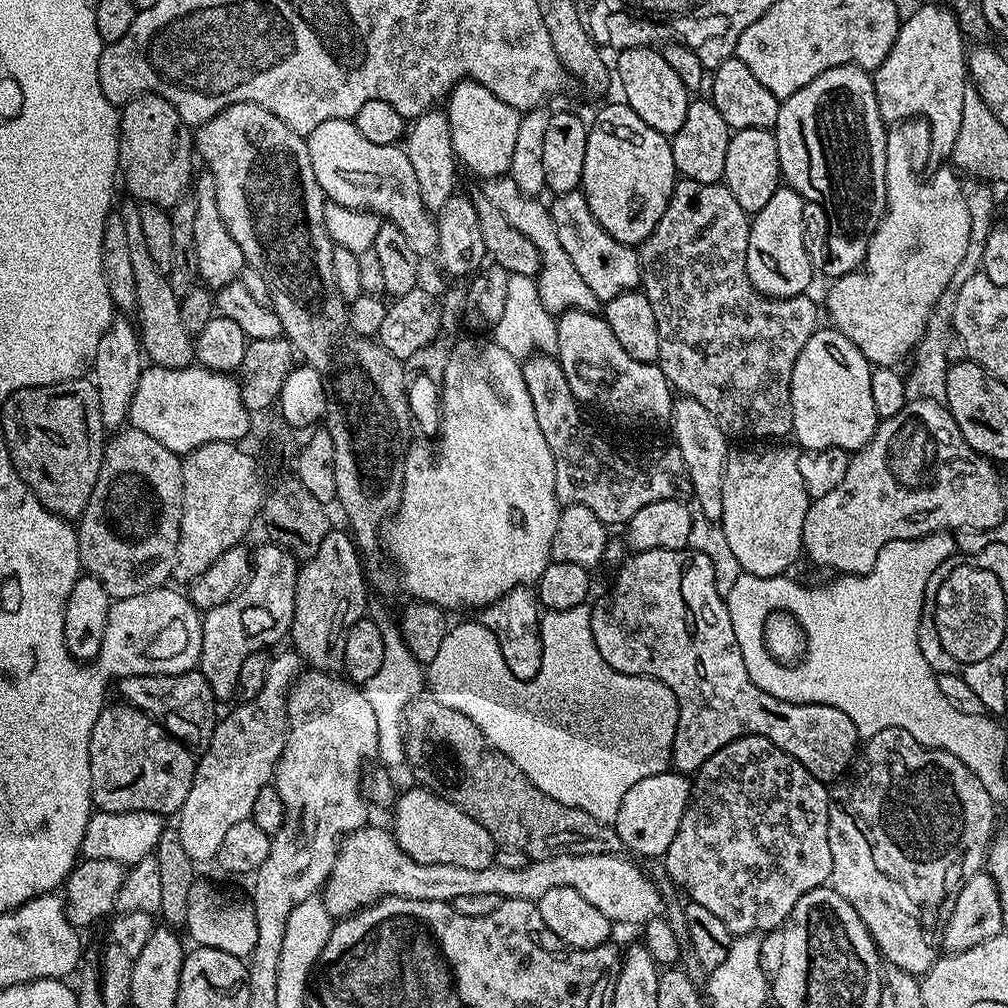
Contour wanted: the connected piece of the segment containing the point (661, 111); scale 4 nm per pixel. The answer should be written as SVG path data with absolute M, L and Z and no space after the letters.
M652 46L622 48L617 56L620 57L616 60L616 68L614 64L614 72L620 75L620 84L624 87L623 99L628 107L638 114L638 118L642 118L642 122L646 122L646 126L671 138L686 118L690 94L686 86L682 86L678 74L674 74L674 70L666 63L663 51Z

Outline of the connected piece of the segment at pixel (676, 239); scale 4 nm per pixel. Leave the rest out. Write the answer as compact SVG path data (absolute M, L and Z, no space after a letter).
M677 179L676 189L672 191L670 202L666 206L666 210L662 214L662 218L658 218L658 226L654 226L654 230L648 235L643 244L639 245L640 253L640 283L644 296L650 302L650 307L654 310L654 322L658 322L658 346L660 347L660 359L658 361L664 376L668 379L669 384L680 396L689 396L698 402L702 402L702 406L706 406L706 410L710 410L710 414L715 418L716 423L724 429L725 433L736 436L753 436L756 442L768 442L771 436L788 436L792 430L792 403L790 402L790 378L794 370L794 362L798 362L798 354L802 354L802 346L806 346L806 342L816 332L818 321L816 321L816 304L811 300L811 295L803 296L787 296L786 298L774 298L773 296L763 296L759 290L750 282L750 278L746 274L746 246L750 242L750 216L749 213L742 210L742 206L738 206L738 201L734 199L734 194L730 194L727 184L721 182L719 184L707 184L706 182L694 182L693 180Z

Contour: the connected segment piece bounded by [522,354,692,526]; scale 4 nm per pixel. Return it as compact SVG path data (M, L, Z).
M533 354L523 361L522 369L526 390L530 390L530 402L534 402L538 427L546 437L546 446L550 446L550 454L554 458L554 486L556 499L561 505L581 504L586 506L586 510L594 510L594 514L598 514L605 526L624 526L630 518L634 518L634 514L638 514L638 510L642 510L642 506L650 506L650 502L687 501L691 497L692 483L682 458L682 450L674 446L644 448L641 452L623 452L620 448L611 448L607 438L592 432L591 426L584 421L580 413L583 412L581 405L576 403L574 394L570 394L570 386L562 374L559 360L548 354Z

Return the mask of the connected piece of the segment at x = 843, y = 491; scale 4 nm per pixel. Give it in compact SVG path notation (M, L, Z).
M909 400L898 410L898 414L885 416L879 421L866 446L849 459L846 476L838 486L820 499L813 499L808 506L806 522L802 526L802 552L809 556L820 568L833 568L833 573L849 576L864 576L874 566L882 546L895 540L917 540L920 536L929 536L935 532L949 530L967 530L969 532L987 533L988 528L996 528L1004 516L1004 488L1000 485L1000 476L996 473L997 465L982 452L976 452L966 442L962 430L958 430L958 422L948 412L947 407L939 400Z

